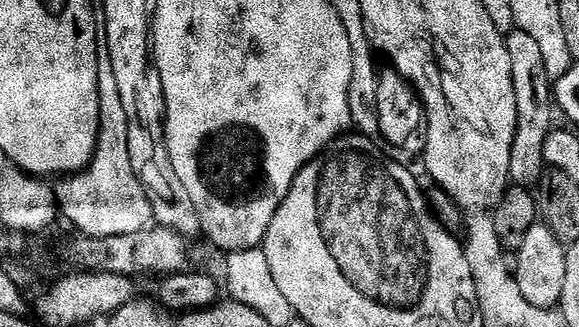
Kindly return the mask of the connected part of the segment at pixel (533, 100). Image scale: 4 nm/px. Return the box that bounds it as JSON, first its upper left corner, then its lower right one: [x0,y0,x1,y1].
[506,30,554,190]

